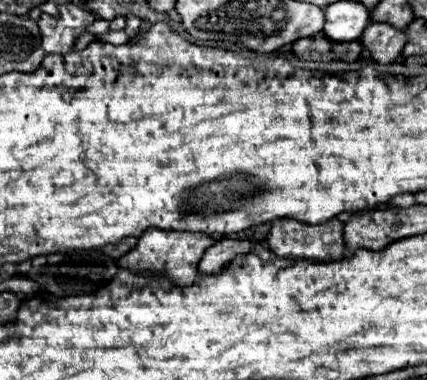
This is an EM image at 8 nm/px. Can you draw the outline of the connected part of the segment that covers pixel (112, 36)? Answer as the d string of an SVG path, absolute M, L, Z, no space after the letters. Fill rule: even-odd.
M109 31L105 35L97 35L95 39L103 41L103 43L113 43L113 45L121 45L121 43L129 41L129 37L125 35L125 31Z

